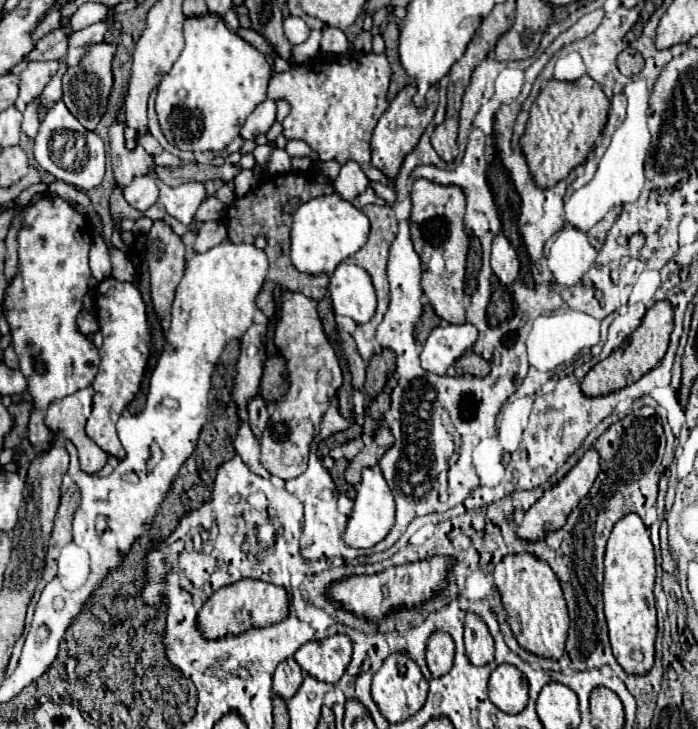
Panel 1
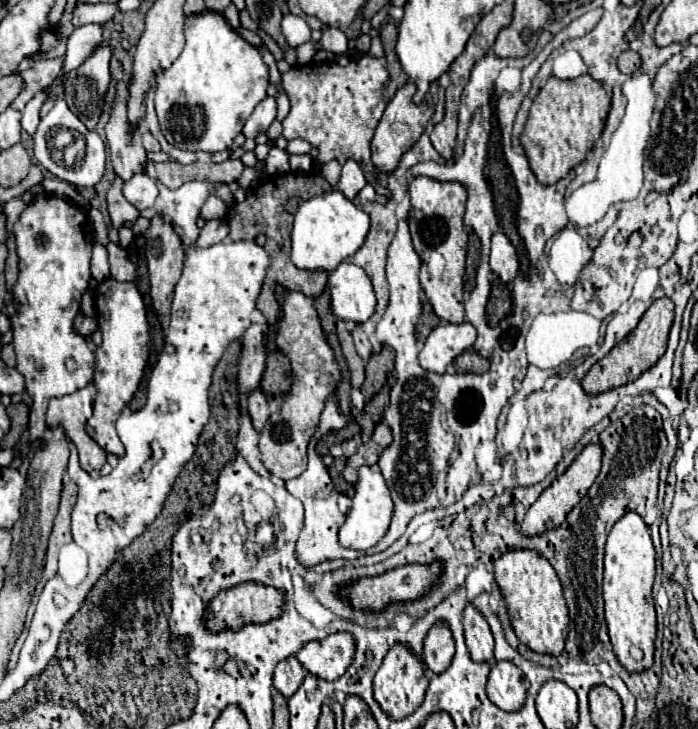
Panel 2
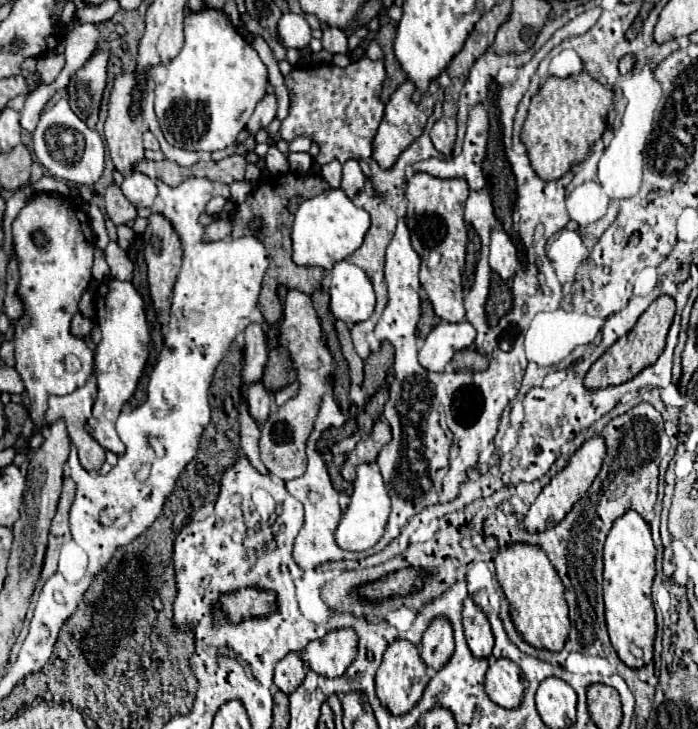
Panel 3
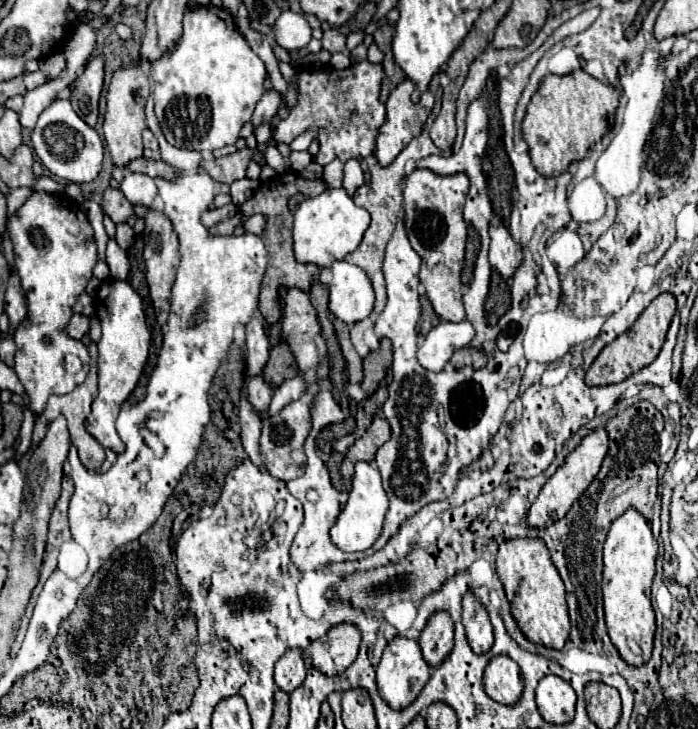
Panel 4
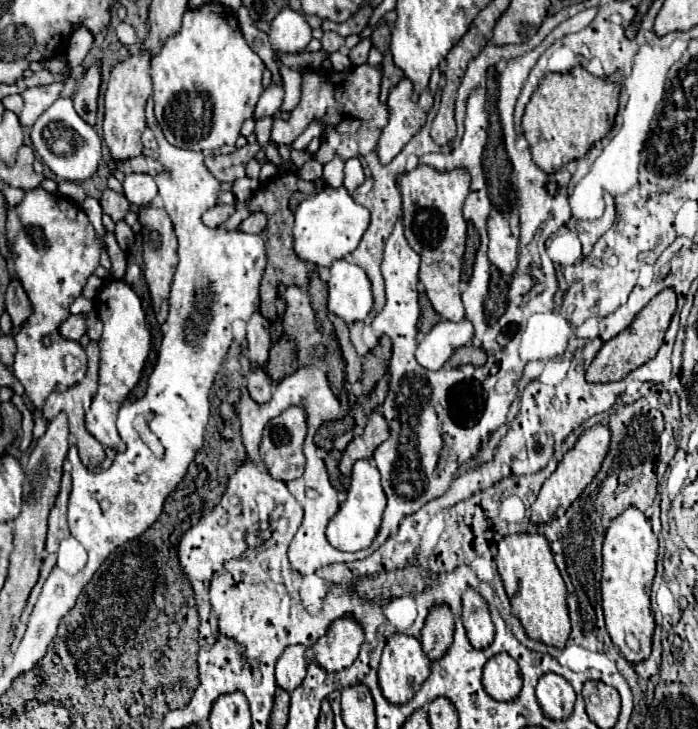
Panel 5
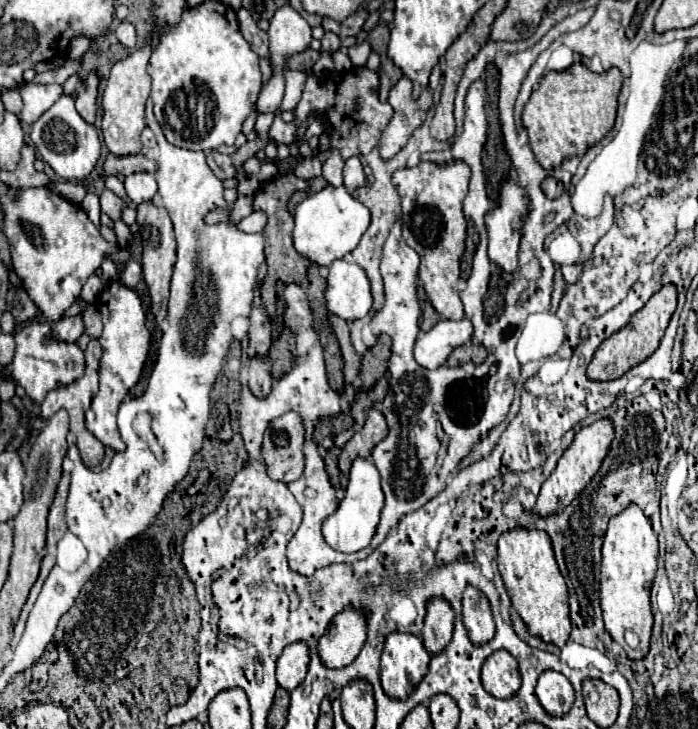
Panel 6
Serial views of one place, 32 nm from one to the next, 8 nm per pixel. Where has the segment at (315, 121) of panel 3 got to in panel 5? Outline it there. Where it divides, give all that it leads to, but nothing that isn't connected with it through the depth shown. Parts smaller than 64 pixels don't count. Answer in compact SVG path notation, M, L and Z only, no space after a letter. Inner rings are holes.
M360 64L360 66L352 66L350 70L344 70L344 72L336 72L336 70L328 70L328 74L318 74L316 70L306 70L302 72L302 96L300 96L300 102L298 106L290 112L290 118L288 120L274 120L274 126L272 126L272 140L276 144L292 144L312 122L320 122L324 126L322 130L322 144L320 144L320 150L316 154L316 160L320 164L326 164L336 156L340 156L344 162L348 158L360 158L360 156L366 156L370 154L370 150L374 148L374 144L378 142L378 136L380 136L380 130L384 128L384 124L388 122L388 106L382 104L378 100L380 96L380 80L382 80L382 70L378 66L370 66L370 64Z

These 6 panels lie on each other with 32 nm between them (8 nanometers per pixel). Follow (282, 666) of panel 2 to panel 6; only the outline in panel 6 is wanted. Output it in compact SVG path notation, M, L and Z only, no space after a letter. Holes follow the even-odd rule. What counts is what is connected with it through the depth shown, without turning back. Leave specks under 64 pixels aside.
M296 642L284 648L282 656L278 658L278 666L276 666L276 678L278 684L292 692L306 676L308 670L308 646L304 646L304 642Z

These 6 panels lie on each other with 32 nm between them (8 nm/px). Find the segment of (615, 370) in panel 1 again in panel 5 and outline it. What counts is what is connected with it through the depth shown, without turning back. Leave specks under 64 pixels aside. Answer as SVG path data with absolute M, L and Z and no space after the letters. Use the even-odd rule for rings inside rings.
M662 290L636 316L636 320L632 322L632 326L628 326L628 330L624 330L622 334L618 334L616 338L612 338L610 342L606 342L600 348L600 352L594 358L594 362L586 370L586 380L594 382L594 384L618 382L618 380L626 378L632 370L636 370L642 364L650 362L656 356L656 352L660 350L662 342L664 342L664 334L666 334L666 330L670 326L670 320L672 320L674 312L676 312L676 294L672 290Z

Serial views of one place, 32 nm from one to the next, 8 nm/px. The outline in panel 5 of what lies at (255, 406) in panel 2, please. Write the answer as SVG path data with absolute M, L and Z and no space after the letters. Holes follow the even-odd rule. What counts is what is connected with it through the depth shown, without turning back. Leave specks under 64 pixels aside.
M264 368L250 372L248 382L246 382L246 388L248 388L250 398L252 398L256 404L266 404L266 402L270 402L270 396L272 396L272 380L266 376Z

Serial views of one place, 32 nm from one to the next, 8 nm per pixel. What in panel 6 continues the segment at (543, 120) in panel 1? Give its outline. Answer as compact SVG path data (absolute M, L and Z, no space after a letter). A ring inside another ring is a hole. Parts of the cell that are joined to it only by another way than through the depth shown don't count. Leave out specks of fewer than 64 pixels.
M576 62L564 72L544 74L522 114L530 148L544 170L560 168L562 162L574 156L584 156L590 146L594 146L612 130L620 86L622 72L618 68L612 68L604 74L594 74L584 64Z

